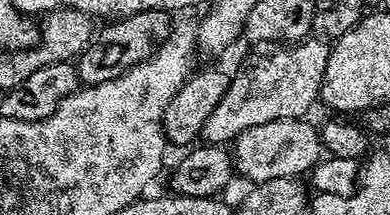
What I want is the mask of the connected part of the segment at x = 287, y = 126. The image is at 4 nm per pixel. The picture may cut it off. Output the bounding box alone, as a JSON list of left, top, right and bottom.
[233,119,325,183]

